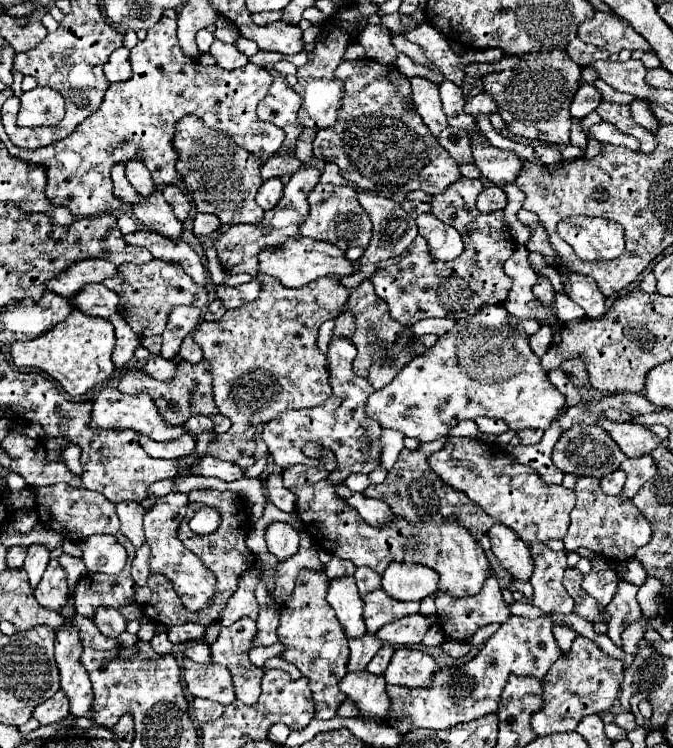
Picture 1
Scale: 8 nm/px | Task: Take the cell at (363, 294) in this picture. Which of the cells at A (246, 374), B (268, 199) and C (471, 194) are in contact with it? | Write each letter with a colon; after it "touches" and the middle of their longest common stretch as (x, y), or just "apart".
A: touches (346, 300)
B: apart
C: touches (387, 306)

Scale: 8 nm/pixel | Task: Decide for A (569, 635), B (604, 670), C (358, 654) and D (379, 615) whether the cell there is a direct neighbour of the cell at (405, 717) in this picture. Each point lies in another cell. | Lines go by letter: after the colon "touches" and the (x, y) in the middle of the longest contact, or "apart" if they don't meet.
A: touches (556, 640)
B: touches (552, 664)
C: apart
D: apart

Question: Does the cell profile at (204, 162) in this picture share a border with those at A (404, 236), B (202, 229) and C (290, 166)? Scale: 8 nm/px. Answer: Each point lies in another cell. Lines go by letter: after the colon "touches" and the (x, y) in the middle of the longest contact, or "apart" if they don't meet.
A: apart
B: touches (215, 214)
C: touches (260, 170)

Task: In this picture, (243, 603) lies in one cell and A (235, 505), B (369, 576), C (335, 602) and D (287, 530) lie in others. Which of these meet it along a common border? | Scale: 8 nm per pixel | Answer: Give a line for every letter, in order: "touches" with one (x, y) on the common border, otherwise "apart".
A: touches (233, 593)
B: apart
C: apart
D: apart

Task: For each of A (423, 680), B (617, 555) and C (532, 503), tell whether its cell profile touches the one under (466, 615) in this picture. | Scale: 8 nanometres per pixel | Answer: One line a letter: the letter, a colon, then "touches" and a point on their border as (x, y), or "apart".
A: apart
B: apart
C: apart

